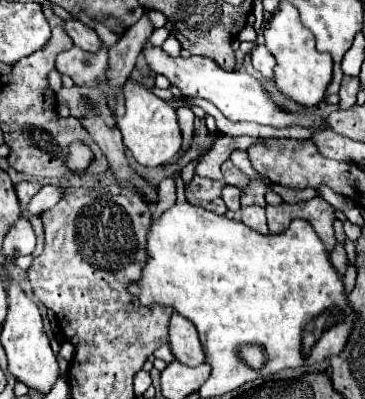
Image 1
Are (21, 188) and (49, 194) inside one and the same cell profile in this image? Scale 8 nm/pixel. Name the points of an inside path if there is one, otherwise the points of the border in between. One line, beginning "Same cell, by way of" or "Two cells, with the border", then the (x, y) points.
Two cells, with the border (21, 210), (26, 210), (28, 208), (28, 205), (30, 204), (30, 201), (34, 198), (34, 195), (36, 195), (36, 193), (40, 191), (42, 182)

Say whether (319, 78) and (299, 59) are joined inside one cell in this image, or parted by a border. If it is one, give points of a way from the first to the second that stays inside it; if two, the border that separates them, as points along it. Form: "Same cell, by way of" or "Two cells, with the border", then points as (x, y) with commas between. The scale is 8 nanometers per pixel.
Same cell, by way of (306, 73)

